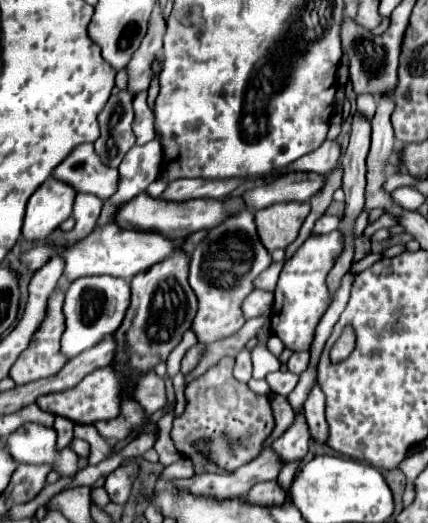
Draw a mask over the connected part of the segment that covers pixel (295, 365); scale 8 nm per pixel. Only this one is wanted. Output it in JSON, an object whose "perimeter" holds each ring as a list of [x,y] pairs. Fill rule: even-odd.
{"perimeter":[[[308,351],[294,353],[294,355],[290,357],[290,361],[288,361],[288,371],[300,375],[302,371],[306,371],[306,367],[308,367],[308,359],[310,359],[310,353],[308,353]]]}

